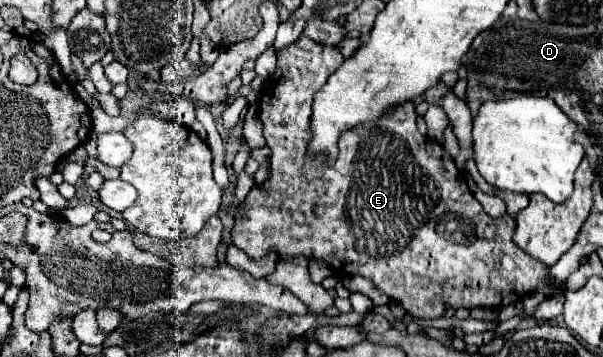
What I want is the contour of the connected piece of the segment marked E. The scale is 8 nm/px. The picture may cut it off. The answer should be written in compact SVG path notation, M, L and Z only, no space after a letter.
M301 35L297 41L287 45L285 49L277 51L275 55L277 55L277 69L275 69L275 73L271 77L267 77L267 81L263 81L261 103L259 103L259 117L263 121L263 135L267 139L267 147L271 149L271 167L269 167L271 177L263 185L255 185L251 189L251 193L247 195L247 199L245 199L245 203L241 207L245 217L235 219L235 227L231 229L231 243L235 247L243 249L253 259L261 259L263 255L269 253L271 247L277 249L281 259L291 259L291 257L297 257L297 255L305 255L305 257L311 257L311 259L321 259L339 275L361 275L361 277L371 279L375 287L379 287L393 301L403 305L403 309L407 313L411 313L415 317L427 317L427 319L443 317L443 313L449 307L453 307L453 309L457 309L457 307L465 307L465 309L489 307L489 309L493 309L493 307L497 307L497 309L501 309L501 307L507 307L511 303L521 301L523 297L527 297L533 291L539 291L539 289L547 287L547 281L549 281L547 265L541 265L531 255L525 255L525 251L517 249L517 245L511 239L513 231L515 231L515 219L511 215L503 215L499 219L493 219L483 211L481 203L473 197L473 193L467 187L467 181L461 177L459 169L455 167L453 157L437 141L433 141L433 139L429 139L429 137L425 137L425 135L421 135L417 131L417 125L415 125L417 113L415 113L413 103L405 101L405 103L401 103L401 105L397 105L393 109L387 109L377 123L359 123L351 131L341 133L339 143L337 143L339 155L337 155L333 165L327 163L325 155L309 155L307 149L309 149L309 141L311 141L311 99L327 82L331 73L343 63L343 55L339 53L337 47L321 45L321 43L317 43L317 41L313 41L313 39L305 37L305 35Z

